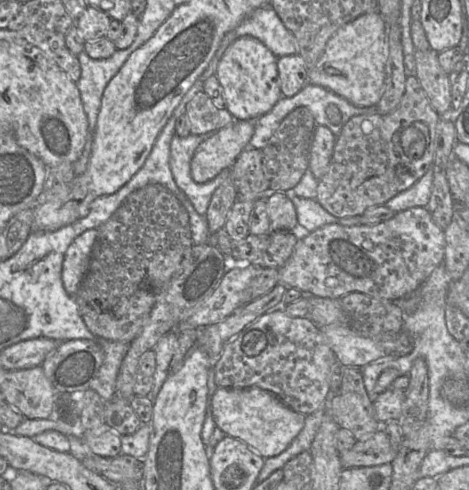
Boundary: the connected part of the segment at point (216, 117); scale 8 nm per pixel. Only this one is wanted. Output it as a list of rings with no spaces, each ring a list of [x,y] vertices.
[[[203,91],[186,104],[186,116],[193,135],[216,132],[235,121],[226,108],[218,109]]]

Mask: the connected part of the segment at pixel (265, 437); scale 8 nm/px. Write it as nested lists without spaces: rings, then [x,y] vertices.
[[[218,387],[211,398],[211,407],[218,428],[227,436],[240,439],[263,458],[282,453],[300,433],[306,417],[288,407],[271,392],[258,387]]]

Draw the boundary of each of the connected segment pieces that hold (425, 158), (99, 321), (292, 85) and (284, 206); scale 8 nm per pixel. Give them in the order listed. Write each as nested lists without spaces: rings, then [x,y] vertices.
[[[408,74],[405,93],[395,110],[386,115],[357,115],[344,125],[336,139],[328,171],[318,181],[318,203],[338,218],[362,216],[367,209],[385,205],[390,199],[412,187],[433,165],[437,148],[436,127],[440,118],[417,76]]]
[[[148,184],[129,194],[97,232],[88,271],[74,300],[95,336],[131,343],[194,245],[189,215],[166,187]]]
[[[289,55],[277,59],[282,97],[299,93],[308,82],[309,69],[300,55]]]
[[[273,191],[270,193],[271,195],[266,199],[270,232],[290,232],[296,229],[298,226],[297,214],[291,199],[284,192]]]

